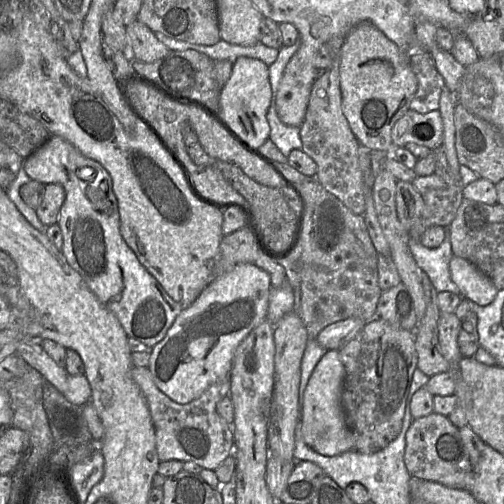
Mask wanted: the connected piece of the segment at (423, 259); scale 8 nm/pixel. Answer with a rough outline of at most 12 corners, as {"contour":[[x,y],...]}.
{"contour":[[449,227],[438,247],[410,238],[418,267],[437,292],[459,295],[449,269],[453,256]]}

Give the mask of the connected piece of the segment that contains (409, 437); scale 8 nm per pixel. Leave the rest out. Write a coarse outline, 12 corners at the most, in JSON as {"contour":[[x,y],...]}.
{"contour":[[434,411],[411,422],[411,477],[465,490],[474,467],[459,429]]}

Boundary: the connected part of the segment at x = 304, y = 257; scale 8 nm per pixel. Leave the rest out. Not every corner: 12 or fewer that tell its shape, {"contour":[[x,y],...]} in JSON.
{"contour":[[288,162],[305,202],[278,260],[308,339],[374,319],[402,282],[355,214]]}

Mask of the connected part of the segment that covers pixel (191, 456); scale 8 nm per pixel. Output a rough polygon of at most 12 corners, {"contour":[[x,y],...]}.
{"contour":[[148,367],[132,378],[146,399],[159,461],[215,470],[234,450],[216,405],[230,378],[178,404]]}

